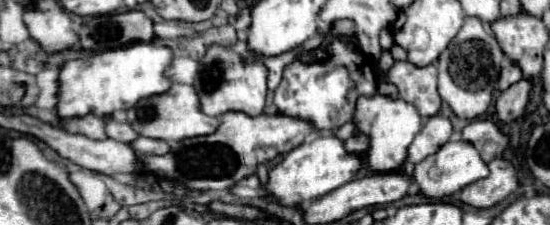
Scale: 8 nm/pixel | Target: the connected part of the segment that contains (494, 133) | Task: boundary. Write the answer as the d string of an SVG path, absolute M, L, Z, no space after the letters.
M486 119L470 121L462 131L462 139L470 141L480 151L480 157L486 163L490 163L494 157L502 155L510 143L510 135L504 133L498 123L486 121Z

